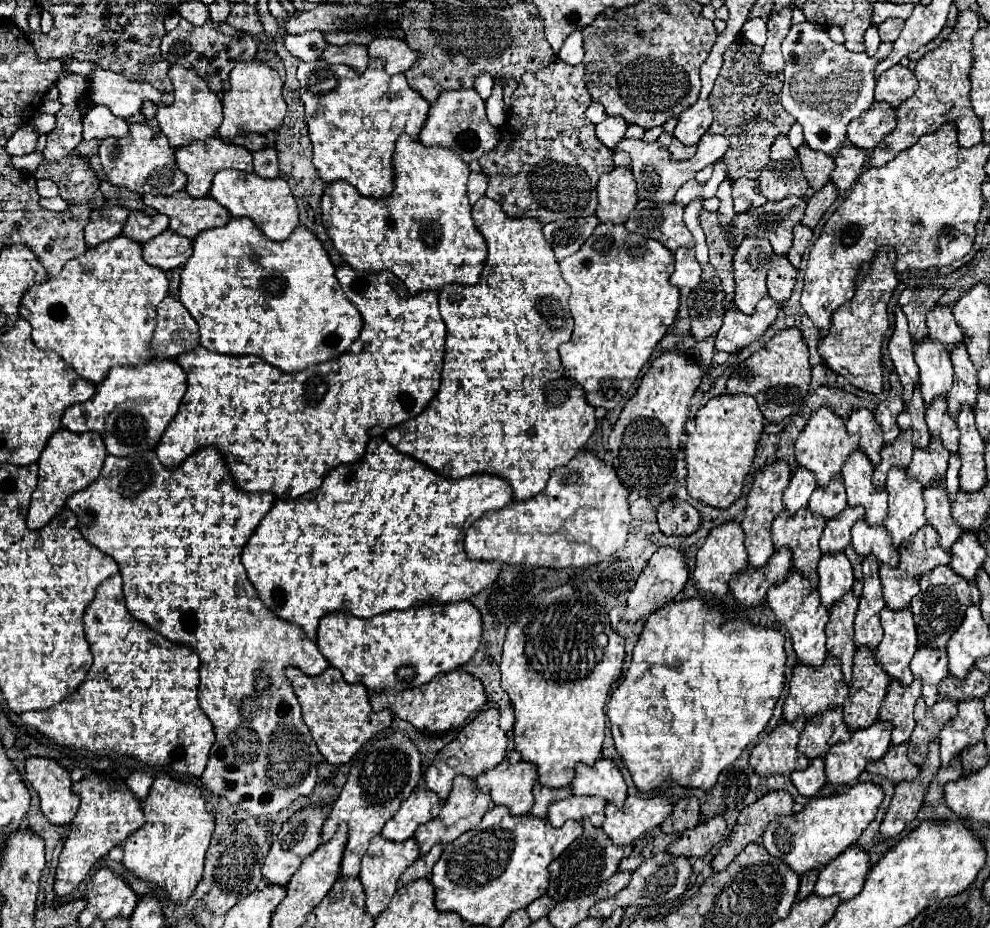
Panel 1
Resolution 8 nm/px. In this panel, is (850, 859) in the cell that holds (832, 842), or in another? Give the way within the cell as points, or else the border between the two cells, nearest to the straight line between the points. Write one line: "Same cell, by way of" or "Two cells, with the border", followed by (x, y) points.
Two cells, with the border (819, 871), (829, 864), (831, 860), (840, 856), (841, 852), (845, 852), (851, 846), (856, 845)

